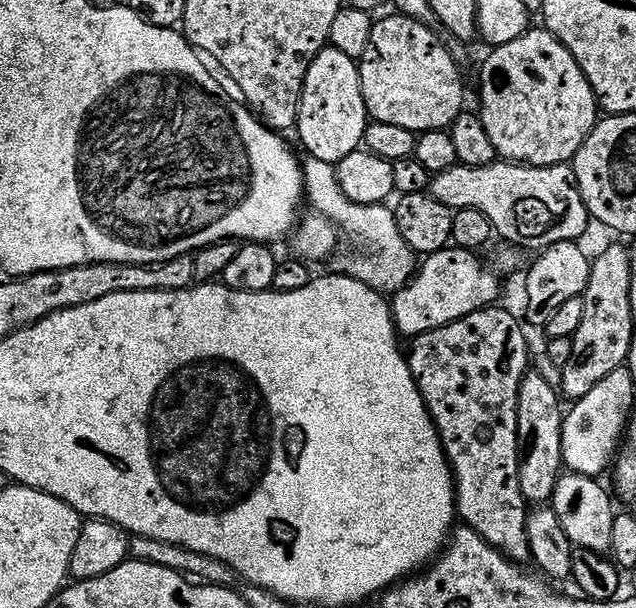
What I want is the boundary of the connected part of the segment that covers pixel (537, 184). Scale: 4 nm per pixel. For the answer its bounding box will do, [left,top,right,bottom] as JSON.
[432,161,591,249]

